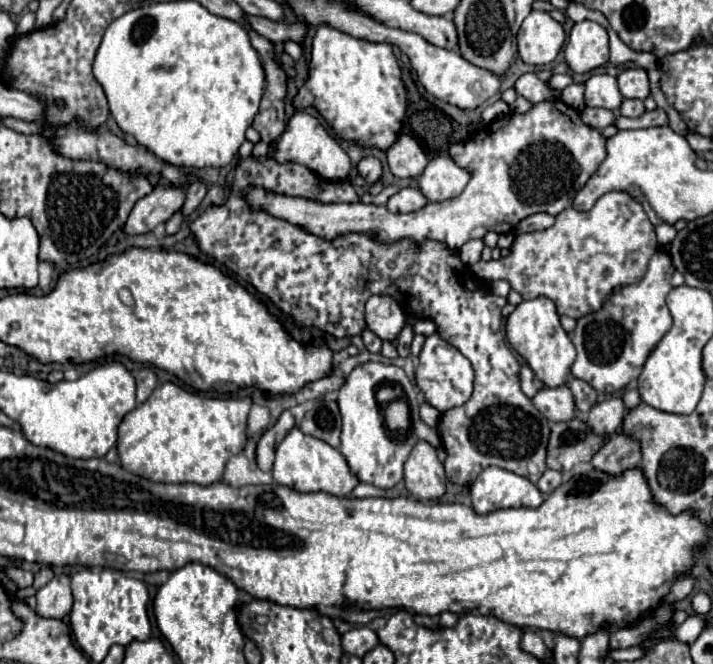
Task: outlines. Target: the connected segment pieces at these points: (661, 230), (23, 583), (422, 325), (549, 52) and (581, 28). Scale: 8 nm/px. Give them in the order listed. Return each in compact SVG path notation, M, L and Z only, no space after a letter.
M661 223L661 225L657 225L655 227L655 231L657 231L657 239L659 239L659 245L667 245L667 243L671 243L673 241L673 237L675 237L675 227L673 225L669 225L669 223Z
M9 567L9 569L5 569L5 575L17 585L17 589L25 589L25 587L33 585L33 573L31 571Z
M417 319L417 321L413 323L413 329L415 329L415 333L431 335L431 333L437 331L437 325L435 325L431 319Z
M531 11L523 21L519 35L519 57L529 65L551 63L565 43L565 31L559 21L555 21L545 11Z
M595 21L575 23L567 47L565 61L573 73L587 73L591 69L603 67L609 61L609 35Z

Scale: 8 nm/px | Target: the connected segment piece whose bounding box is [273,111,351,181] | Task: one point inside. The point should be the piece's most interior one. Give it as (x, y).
(305, 141)

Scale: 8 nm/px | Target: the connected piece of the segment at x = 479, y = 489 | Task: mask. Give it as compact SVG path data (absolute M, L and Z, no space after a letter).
M499 467L483 469L469 487L473 509L479 515L509 507L539 507L543 493L525 477Z

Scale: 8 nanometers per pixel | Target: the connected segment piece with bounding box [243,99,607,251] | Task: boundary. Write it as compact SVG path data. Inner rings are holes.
M559 99L541 101L527 113L509 113L487 125L473 139L451 145L449 155L471 179L463 193L451 201L427 203L413 213L391 213L387 207L357 203L321 203L305 197L271 193L249 185L243 189L245 201L255 211L265 211L275 219L303 227L321 239L337 239L345 233L365 233L381 243L411 239L413 243L439 241L457 251L471 239L481 239L487 231L511 233L517 223L533 213L557 215L571 205L575 193L587 183L591 173L607 157L605 137L581 121L577 109Z

